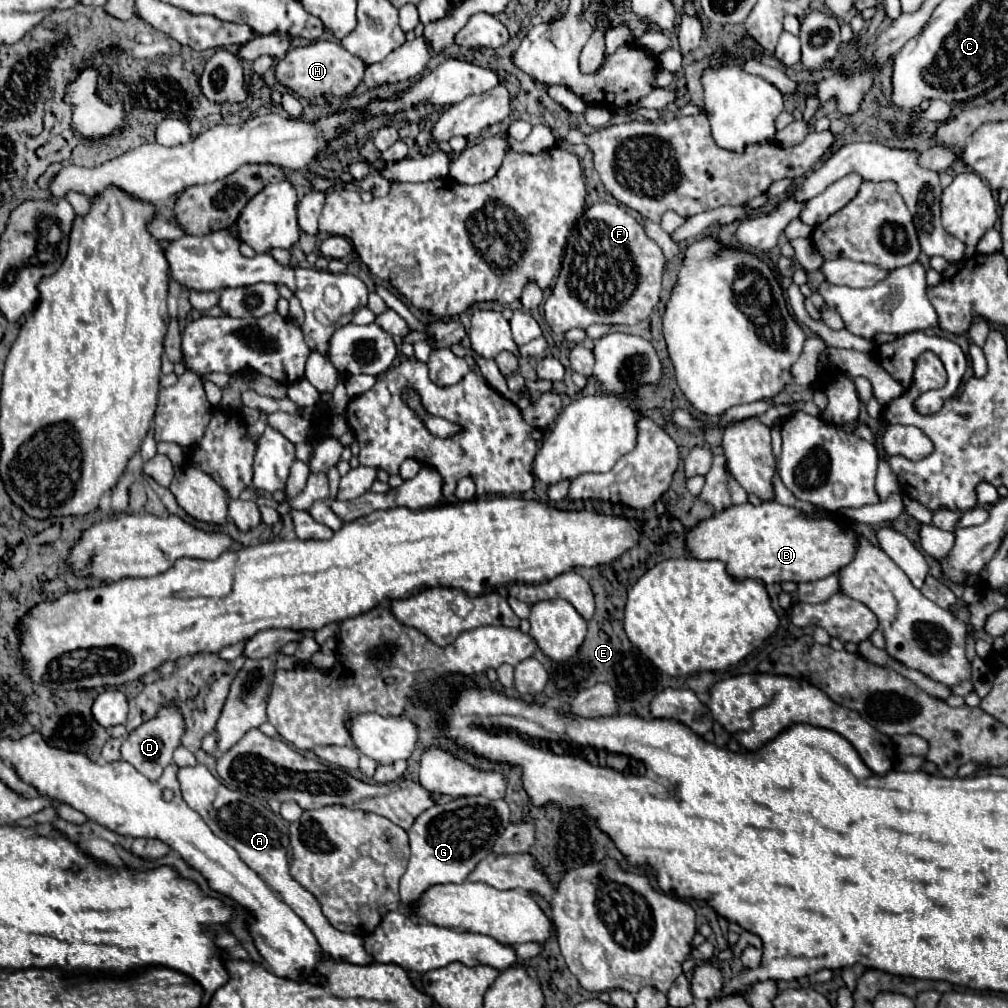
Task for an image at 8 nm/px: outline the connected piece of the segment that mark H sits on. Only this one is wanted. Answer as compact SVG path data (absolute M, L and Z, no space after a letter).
M317 40L313 44L299 46L287 52L287 56L279 60L275 74L277 74L277 80L289 90L293 90L297 96L319 98L325 92L333 96L353 94L353 90L363 80L363 70L365 70L365 64L359 58L351 56L341 44L329 42L329 40Z

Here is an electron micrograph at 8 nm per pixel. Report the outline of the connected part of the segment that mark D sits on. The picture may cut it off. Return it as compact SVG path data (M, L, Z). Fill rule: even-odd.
M161 708L157 718L141 724L135 732L129 734L129 738L121 746L123 760L127 760L135 770L139 770L143 776L147 776L151 782L157 782L163 774L163 770L171 764L173 750L181 744L183 734L183 716L175 708Z

